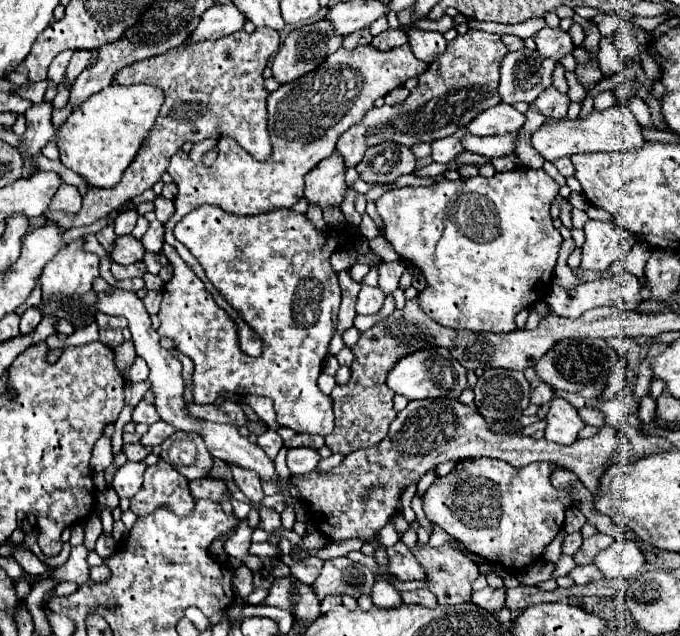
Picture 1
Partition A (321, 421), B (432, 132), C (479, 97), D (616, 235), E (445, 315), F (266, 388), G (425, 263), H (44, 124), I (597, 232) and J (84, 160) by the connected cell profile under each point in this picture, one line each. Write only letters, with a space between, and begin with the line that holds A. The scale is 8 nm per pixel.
A F
B C
D I
E G
H
J

